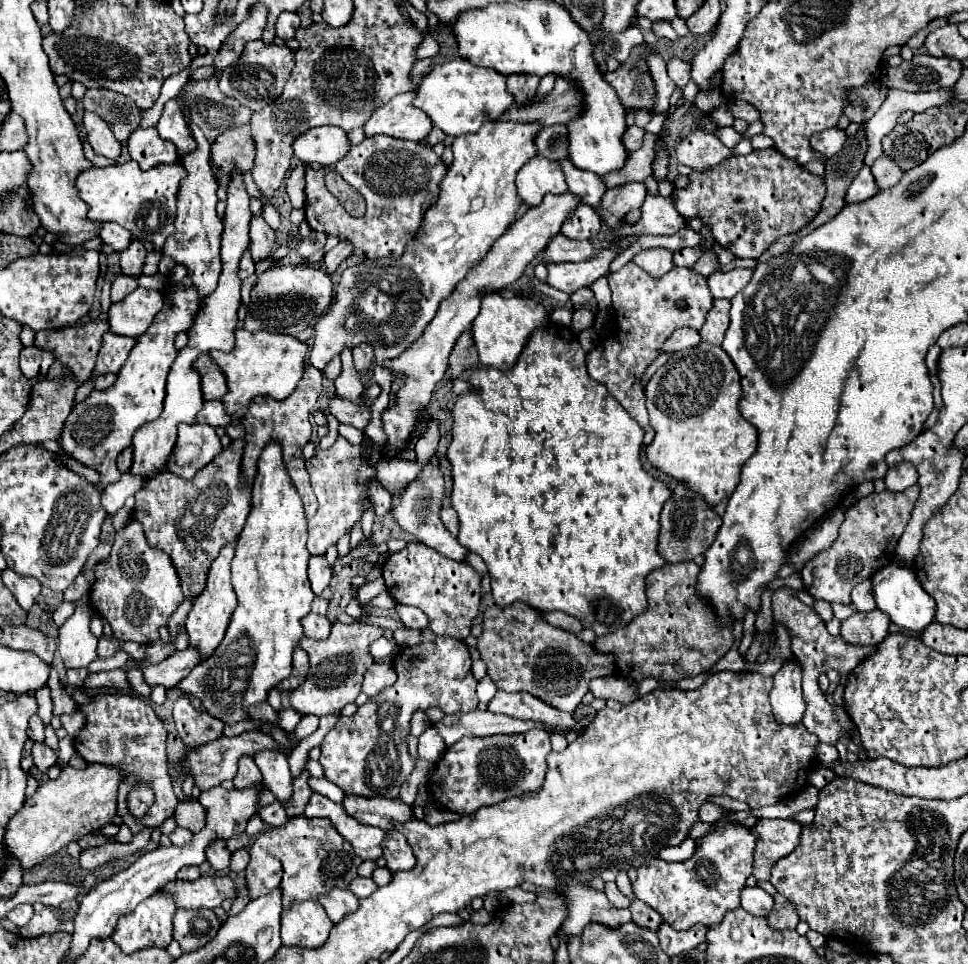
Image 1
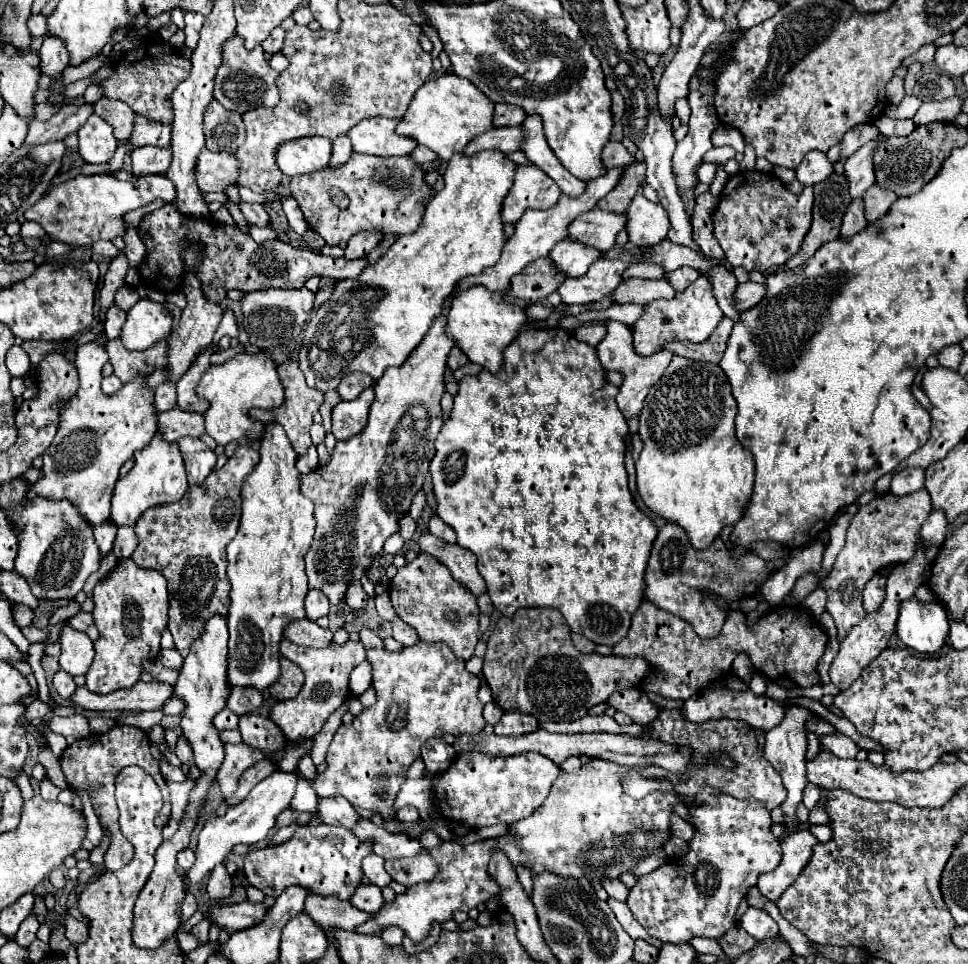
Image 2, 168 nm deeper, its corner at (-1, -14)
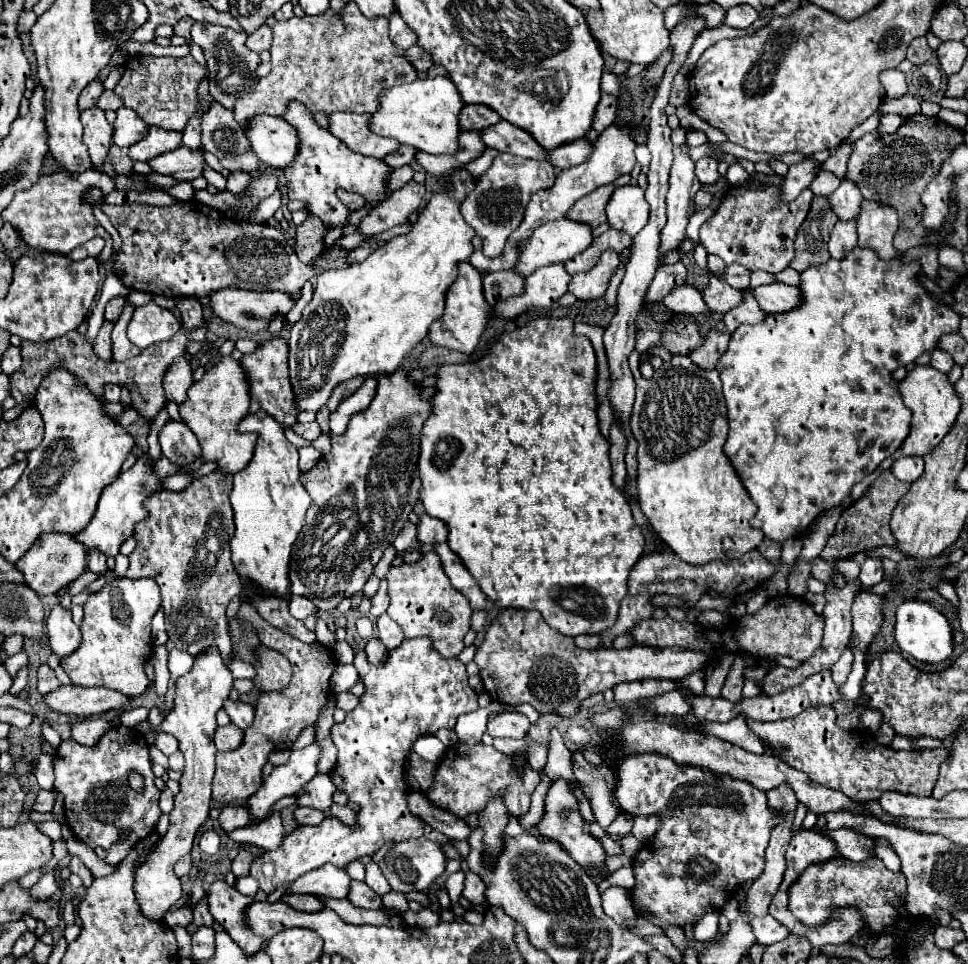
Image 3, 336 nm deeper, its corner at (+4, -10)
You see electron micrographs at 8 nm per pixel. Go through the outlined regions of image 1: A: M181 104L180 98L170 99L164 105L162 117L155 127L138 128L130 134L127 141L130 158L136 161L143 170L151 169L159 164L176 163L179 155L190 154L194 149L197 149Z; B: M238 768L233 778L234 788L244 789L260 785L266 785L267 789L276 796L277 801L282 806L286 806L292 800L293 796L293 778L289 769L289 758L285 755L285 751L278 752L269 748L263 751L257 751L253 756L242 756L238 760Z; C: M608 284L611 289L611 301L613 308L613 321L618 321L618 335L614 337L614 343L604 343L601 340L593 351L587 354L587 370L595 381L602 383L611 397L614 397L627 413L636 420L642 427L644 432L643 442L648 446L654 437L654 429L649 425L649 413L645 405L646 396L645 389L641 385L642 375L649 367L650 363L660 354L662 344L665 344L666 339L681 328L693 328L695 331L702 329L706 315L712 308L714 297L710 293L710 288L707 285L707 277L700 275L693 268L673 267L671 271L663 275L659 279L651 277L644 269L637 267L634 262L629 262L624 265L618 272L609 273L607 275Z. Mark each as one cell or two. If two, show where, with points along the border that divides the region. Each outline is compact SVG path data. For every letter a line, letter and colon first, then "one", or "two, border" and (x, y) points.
A: two, border (155, 127), (157, 134), (161, 138), (169, 140), (180, 154)
B: two, border (253, 755), (253, 761), (261, 773), (262, 782)
C: one

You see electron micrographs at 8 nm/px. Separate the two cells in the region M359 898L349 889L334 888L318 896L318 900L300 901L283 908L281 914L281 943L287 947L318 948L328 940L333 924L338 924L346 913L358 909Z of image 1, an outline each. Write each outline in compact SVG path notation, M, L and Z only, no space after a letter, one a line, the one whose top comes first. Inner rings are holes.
M334 888L329 893L318 896L318 903L322 904L326 915L332 924L338 924L346 913L351 913L358 909L359 898L349 889Z
M317 900L300 901L283 908L281 943L287 947L318 948L328 940L333 924Z

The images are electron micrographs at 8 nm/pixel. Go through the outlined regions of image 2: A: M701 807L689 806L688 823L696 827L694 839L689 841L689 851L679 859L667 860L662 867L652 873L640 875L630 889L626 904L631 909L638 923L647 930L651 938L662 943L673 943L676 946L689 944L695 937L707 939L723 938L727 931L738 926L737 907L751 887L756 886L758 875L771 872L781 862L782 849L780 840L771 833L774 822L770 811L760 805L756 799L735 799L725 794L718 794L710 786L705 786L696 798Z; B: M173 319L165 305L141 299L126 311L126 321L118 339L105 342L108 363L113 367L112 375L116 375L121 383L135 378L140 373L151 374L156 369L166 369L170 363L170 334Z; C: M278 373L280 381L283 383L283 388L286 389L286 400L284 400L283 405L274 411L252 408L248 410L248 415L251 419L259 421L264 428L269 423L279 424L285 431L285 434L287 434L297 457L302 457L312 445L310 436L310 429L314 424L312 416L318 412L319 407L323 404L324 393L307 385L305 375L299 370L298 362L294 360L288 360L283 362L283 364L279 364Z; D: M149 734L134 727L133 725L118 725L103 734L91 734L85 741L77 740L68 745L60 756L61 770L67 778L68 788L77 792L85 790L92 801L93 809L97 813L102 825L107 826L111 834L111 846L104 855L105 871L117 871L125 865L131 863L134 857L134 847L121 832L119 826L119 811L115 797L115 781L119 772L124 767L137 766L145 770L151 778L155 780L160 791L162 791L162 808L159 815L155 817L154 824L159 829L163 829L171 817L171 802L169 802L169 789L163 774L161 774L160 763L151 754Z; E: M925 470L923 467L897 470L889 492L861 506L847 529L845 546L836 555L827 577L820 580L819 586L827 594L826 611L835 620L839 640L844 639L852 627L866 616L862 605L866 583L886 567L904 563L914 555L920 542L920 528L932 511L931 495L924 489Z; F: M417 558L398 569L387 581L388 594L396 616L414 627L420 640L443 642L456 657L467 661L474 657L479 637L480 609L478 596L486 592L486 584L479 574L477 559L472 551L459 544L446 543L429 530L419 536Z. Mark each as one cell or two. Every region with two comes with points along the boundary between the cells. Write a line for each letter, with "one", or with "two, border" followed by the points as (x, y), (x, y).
A: one
B: two, border (169, 336), (161, 338), (143, 350), (130, 350), (122, 344), (119, 338)
C: one
D: one
E: two, border (923, 488), (901, 497), (897, 497), (889, 492)
F: two, border (420, 552), (427, 552), (434, 556), (457, 580), (462, 582), (477, 596)

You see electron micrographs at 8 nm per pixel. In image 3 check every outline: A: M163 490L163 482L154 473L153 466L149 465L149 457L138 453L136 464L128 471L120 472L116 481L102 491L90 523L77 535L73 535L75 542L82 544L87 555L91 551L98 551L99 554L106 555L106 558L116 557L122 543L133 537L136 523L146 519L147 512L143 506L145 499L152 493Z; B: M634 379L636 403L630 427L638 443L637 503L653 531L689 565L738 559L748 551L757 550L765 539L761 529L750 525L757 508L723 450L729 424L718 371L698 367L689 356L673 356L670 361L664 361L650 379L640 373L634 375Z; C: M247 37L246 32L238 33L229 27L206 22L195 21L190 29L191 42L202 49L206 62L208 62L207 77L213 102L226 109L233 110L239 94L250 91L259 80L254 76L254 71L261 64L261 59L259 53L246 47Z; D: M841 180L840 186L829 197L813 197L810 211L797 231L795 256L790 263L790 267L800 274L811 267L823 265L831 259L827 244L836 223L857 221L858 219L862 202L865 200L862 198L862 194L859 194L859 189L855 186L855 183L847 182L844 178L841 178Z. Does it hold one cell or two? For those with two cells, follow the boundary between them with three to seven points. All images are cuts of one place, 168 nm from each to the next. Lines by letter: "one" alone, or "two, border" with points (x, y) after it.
A: one
B: one
C: one
D: two, border (827, 198), (826, 202), (830, 210), (839, 221)

